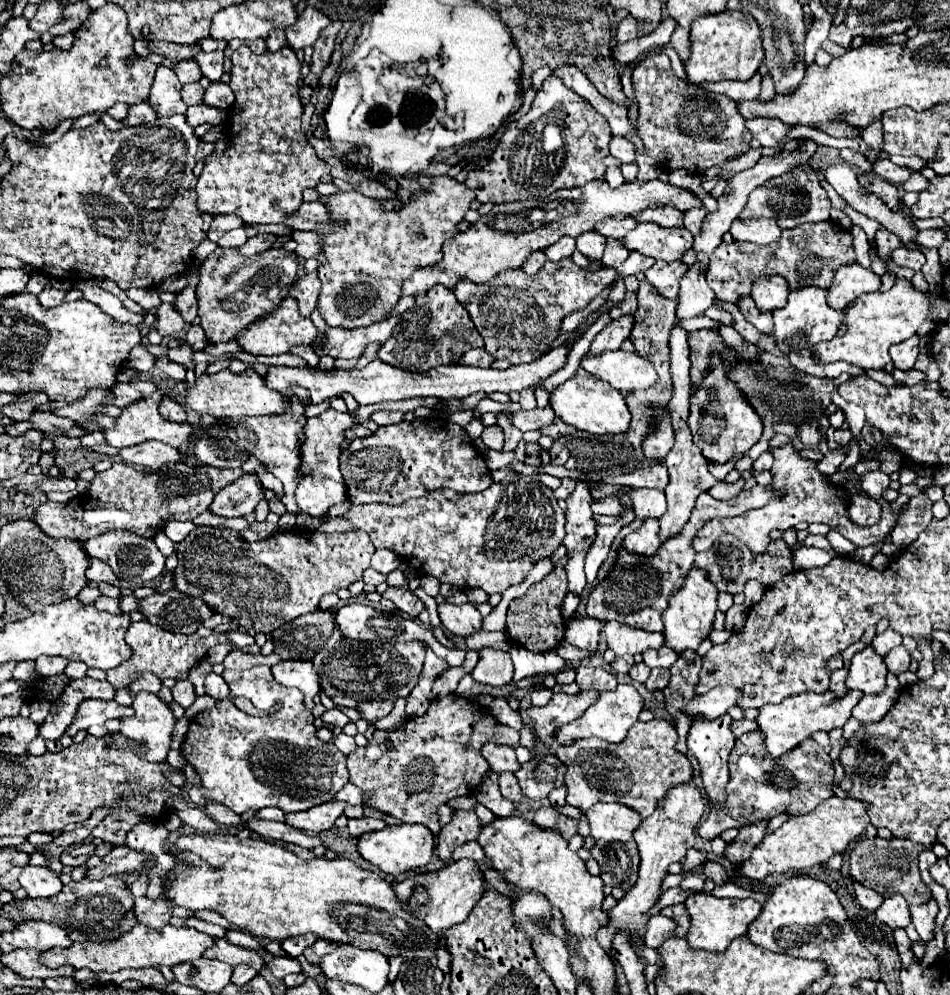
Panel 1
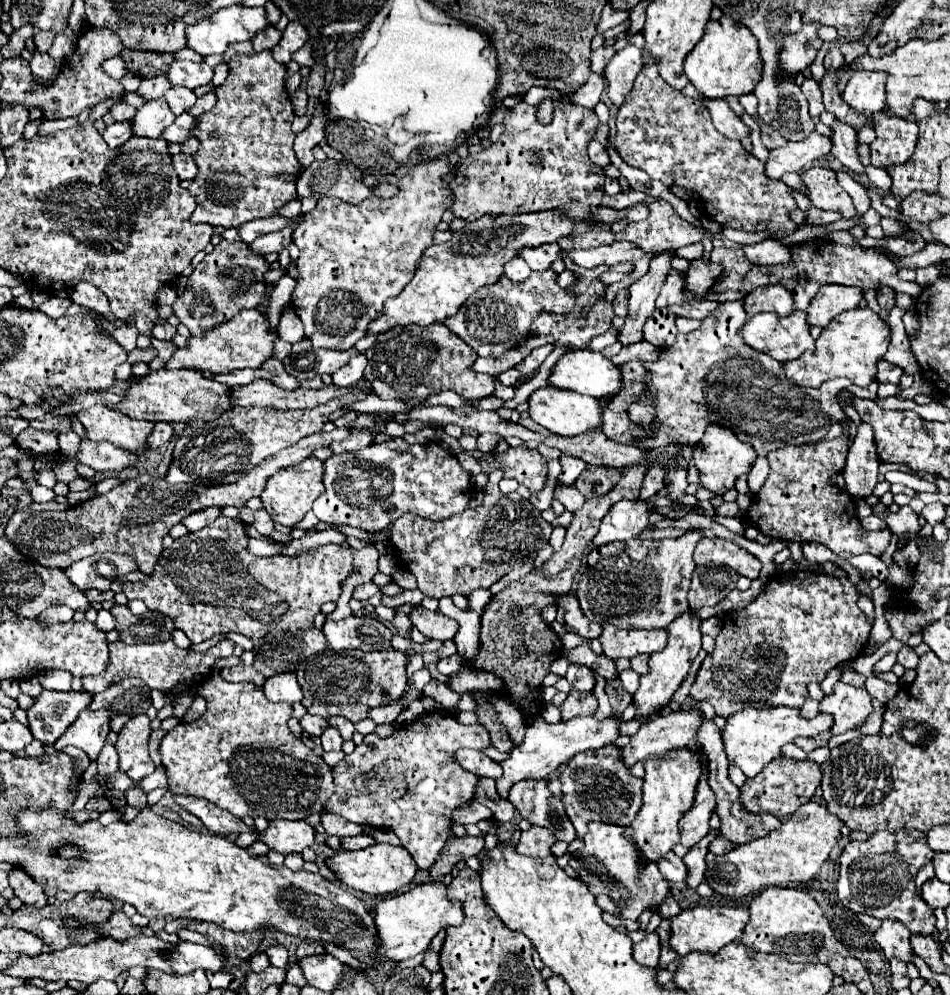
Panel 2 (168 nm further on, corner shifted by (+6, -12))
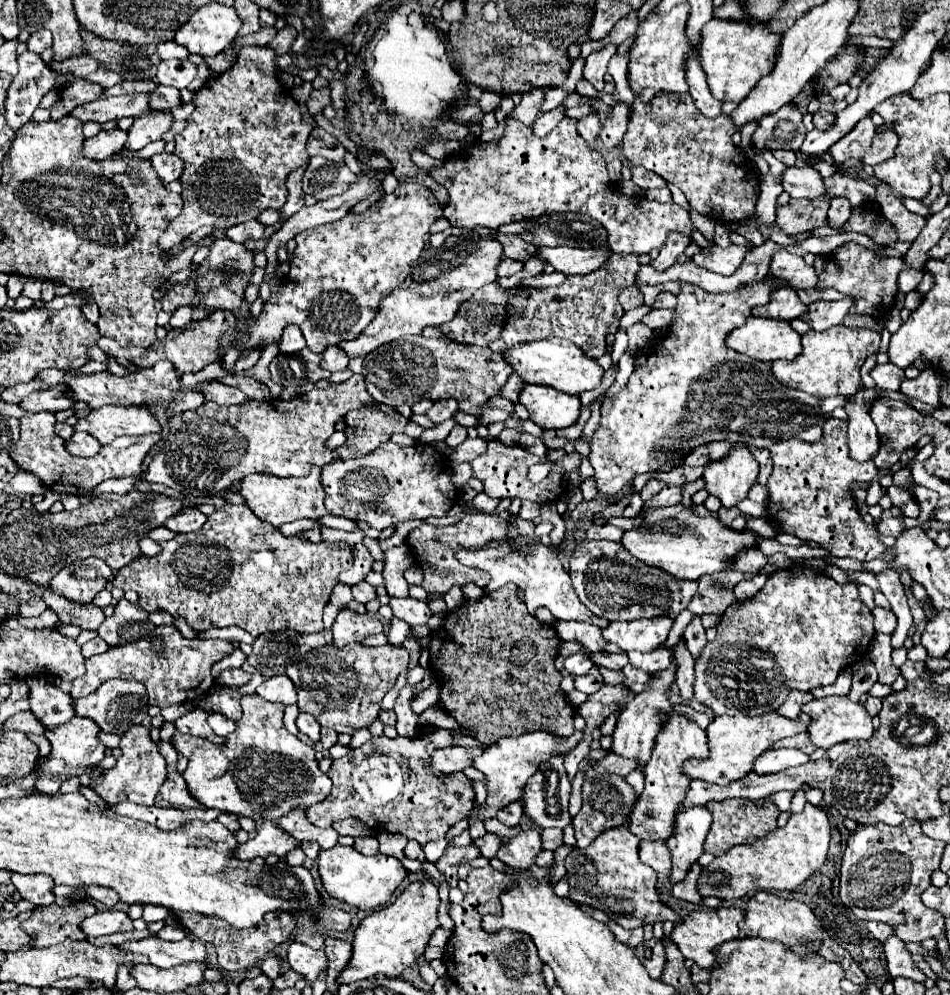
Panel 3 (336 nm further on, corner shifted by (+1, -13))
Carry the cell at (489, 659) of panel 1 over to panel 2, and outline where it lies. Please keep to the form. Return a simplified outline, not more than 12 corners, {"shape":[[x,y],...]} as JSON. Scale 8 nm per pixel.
{"shape":[[440,600],[440,612],[454,618],[454,638],[462,660],[472,662],[480,650],[480,614]]}

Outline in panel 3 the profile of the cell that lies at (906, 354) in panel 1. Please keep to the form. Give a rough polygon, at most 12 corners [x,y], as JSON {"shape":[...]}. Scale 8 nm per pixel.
{"shape":[[875,365],[869,375],[877,387],[899,391],[903,369]]}

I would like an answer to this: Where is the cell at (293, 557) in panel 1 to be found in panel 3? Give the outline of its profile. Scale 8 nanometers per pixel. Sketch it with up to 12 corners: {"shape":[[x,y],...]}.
{"shape":[[247,505],[113,585],[195,631],[323,631],[353,545]]}

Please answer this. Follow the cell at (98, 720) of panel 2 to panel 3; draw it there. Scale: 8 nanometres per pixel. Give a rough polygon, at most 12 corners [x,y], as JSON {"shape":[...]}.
{"shape":[[85,717],[47,729],[51,753],[35,765],[37,791],[53,795],[105,757]]}

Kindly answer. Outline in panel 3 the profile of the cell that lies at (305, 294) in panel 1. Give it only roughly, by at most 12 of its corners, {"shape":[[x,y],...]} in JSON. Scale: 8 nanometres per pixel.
{"shape":[[295,325],[285,327],[279,351],[299,353],[305,337]]}

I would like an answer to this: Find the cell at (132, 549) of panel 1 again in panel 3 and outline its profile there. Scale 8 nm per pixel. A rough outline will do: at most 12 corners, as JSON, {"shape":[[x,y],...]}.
{"shape":[[99,559],[73,561],[49,587],[75,605],[105,589],[111,567]]}

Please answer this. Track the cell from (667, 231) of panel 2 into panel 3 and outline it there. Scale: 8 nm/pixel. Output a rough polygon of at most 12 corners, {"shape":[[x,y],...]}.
{"shape":[[509,119],[427,171],[463,231],[579,211],[615,253],[691,233],[681,207],[617,197],[575,119]]}

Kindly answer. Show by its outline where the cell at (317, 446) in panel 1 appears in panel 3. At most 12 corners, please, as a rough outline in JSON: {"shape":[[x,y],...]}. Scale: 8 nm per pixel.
{"shape":[[319,467],[303,479],[247,475],[237,487],[265,523],[321,519]]}

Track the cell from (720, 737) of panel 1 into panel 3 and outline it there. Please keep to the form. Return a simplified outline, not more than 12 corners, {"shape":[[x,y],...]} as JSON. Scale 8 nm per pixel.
{"shape":[[705,807],[675,815],[671,883],[685,879],[711,827]]}

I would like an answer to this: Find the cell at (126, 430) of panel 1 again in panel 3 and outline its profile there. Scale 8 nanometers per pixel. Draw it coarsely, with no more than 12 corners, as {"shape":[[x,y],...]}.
{"shape":[[105,405],[81,417],[75,431],[101,445],[119,435],[157,433],[141,405]]}

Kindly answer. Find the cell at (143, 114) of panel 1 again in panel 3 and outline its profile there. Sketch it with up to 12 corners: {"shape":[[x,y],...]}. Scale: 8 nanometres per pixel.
{"shape":[[101,131],[83,143],[89,159],[107,159],[123,149],[127,131]]}

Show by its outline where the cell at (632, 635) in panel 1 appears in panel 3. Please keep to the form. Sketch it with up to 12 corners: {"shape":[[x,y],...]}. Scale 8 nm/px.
{"shape":[[673,619],[615,621],[603,637],[623,651],[665,643]]}

